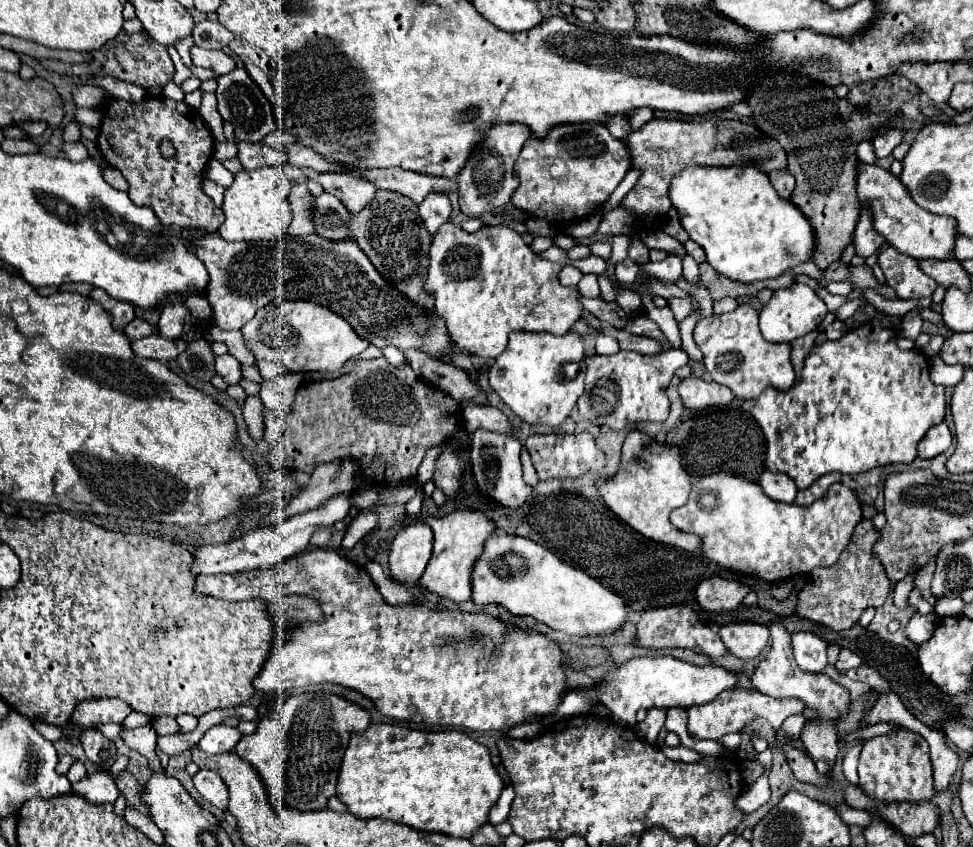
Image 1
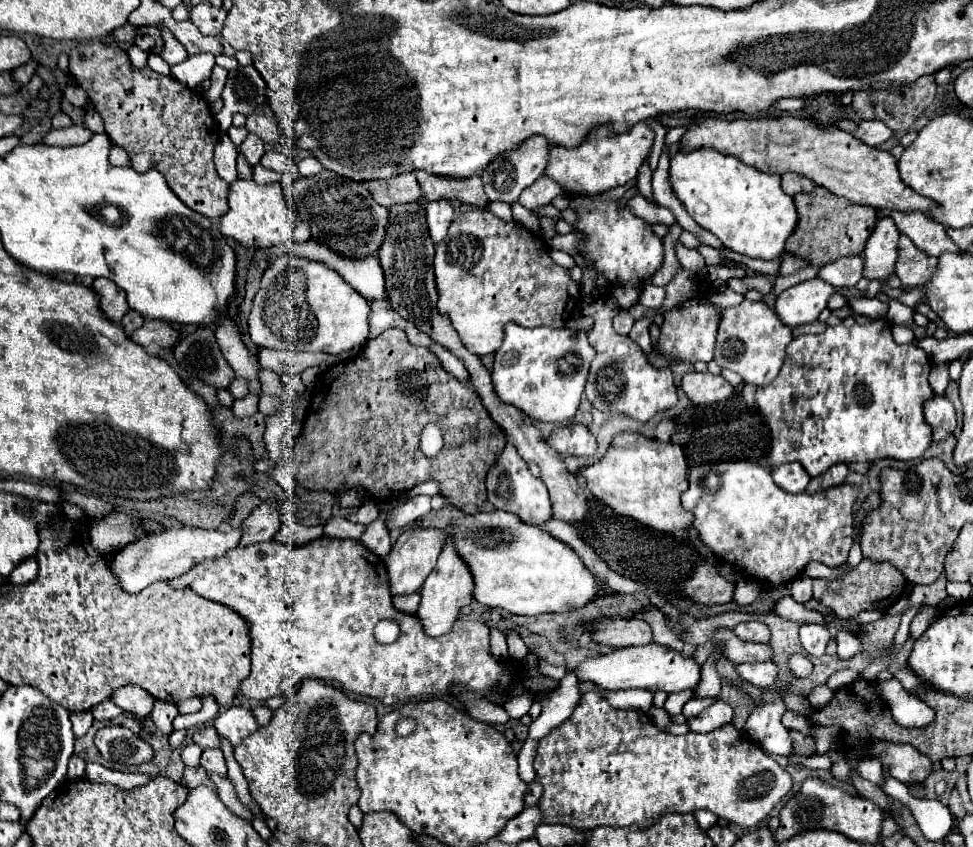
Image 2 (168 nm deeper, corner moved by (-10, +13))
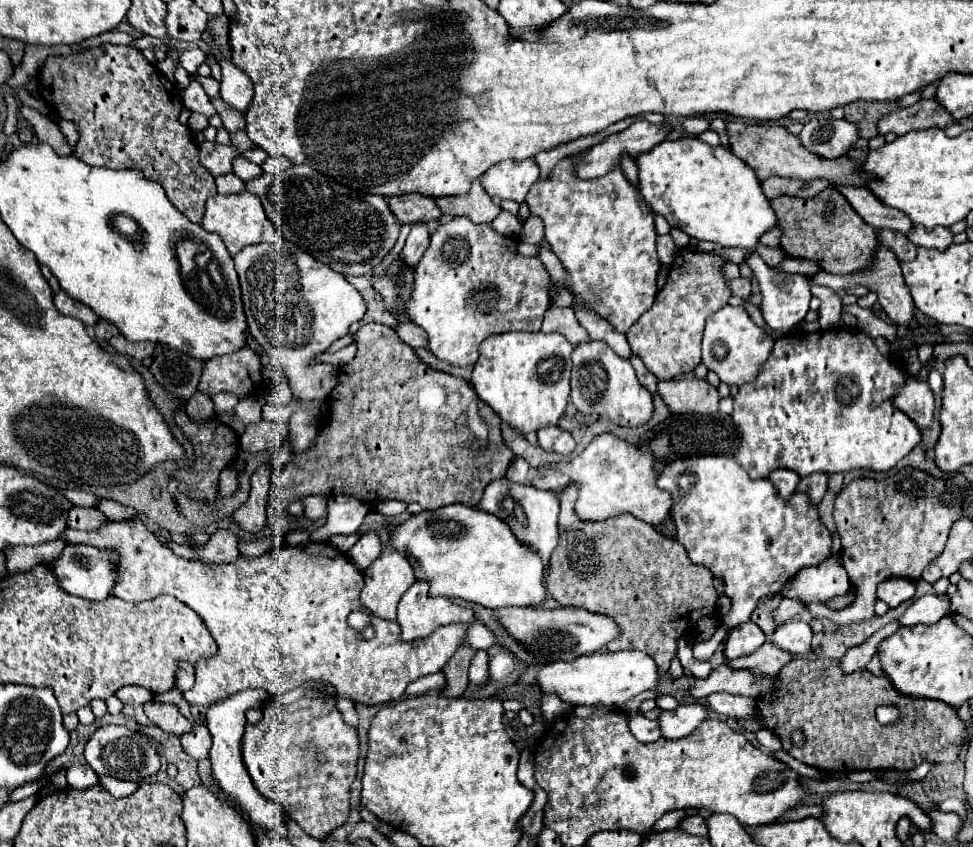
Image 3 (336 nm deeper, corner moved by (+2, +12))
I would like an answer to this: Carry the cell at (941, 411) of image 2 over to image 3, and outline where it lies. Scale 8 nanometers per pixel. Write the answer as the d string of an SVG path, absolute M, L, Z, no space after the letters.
M906 373L904 385L894 395L894 407L902 409L920 429L928 427L934 417L934 393L926 381Z

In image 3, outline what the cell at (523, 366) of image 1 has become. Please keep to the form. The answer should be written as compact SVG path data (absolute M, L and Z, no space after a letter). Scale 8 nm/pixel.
M500 333L488 337L478 353L478 361L472 371L472 387L476 395L494 409L494 413L512 429L520 433L534 433L540 427L546 425L556 425L558 419L564 415L568 397L570 397L570 369L572 369L572 359L570 353L574 351L574 345L558 333Z

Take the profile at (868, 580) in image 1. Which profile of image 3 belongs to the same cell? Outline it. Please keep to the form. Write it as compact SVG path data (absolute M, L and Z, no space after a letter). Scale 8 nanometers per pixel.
M784 597L784 599L780 601L780 605L778 605L778 609L776 609L776 619L778 619L778 621L774 621L774 623L776 623L776 625L782 625L782 623L790 621L802 607L804 607L804 605L802 605L800 601Z

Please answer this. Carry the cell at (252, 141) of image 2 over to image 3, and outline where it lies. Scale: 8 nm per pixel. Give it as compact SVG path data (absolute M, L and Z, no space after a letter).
M200 143L200 163L214 175L224 175L232 171L232 159L238 155L238 151L232 145L220 145L220 143Z

